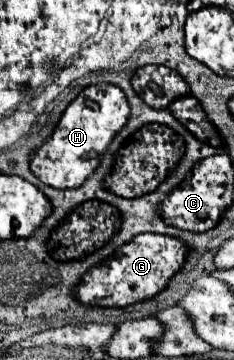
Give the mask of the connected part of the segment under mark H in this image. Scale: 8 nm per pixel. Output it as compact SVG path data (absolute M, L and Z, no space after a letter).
M93 84L85 88L63 112L53 136L33 152L31 156L31 170L37 178L53 188L69 190L81 186L97 164L101 162L101 154L113 142L117 130L125 126L129 120L129 102L119 86L113 84Z

